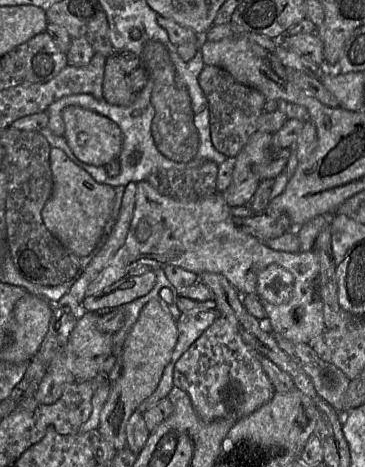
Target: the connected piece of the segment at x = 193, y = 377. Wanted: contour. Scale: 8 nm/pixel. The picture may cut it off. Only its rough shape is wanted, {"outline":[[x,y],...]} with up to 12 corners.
{"outline":[[222,316],[176,362],[204,422],[237,422],[276,393]]}

